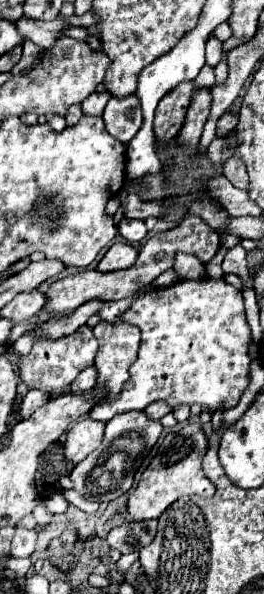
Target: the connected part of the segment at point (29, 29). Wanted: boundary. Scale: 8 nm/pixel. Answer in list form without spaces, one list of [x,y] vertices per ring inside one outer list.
[[[22,16],[16,22],[19,33],[27,40],[35,42],[37,46],[41,46],[43,50],[51,48],[63,34],[63,28],[67,28],[69,24],[65,22],[63,16],[57,16],[51,22],[43,22],[32,20],[26,16]]]

